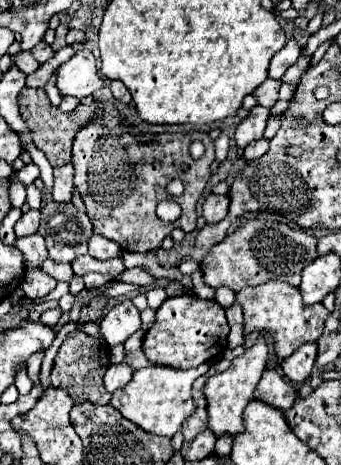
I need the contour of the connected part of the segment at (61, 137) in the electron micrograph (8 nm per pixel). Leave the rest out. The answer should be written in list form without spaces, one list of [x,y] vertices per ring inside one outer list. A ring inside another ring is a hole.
[[[23,88],[19,92],[19,112],[33,136],[33,144],[49,158],[51,166],[63,166],[71,162],[71,142],[75,138],[75,132],[97,114],[97,104],[91,104],[91,106],[79,104],[73,112],[61,112],[57,106],[49,102],[43,90]]]

